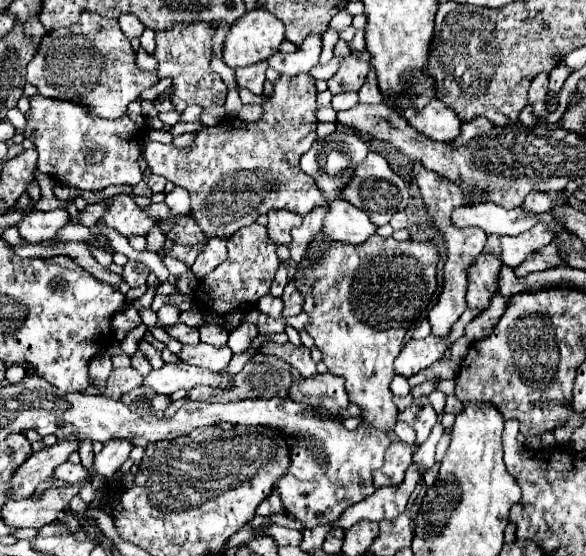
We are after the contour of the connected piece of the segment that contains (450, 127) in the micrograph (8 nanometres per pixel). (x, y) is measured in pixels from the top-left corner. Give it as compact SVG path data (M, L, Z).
M432 100L422 112L416 112L416 108L410 106L404 110L404 118L410 122L410 126L424 132L432 140L452 142L456 136L460 136L462 120L456 118L456 112L446 108L442 100Z

